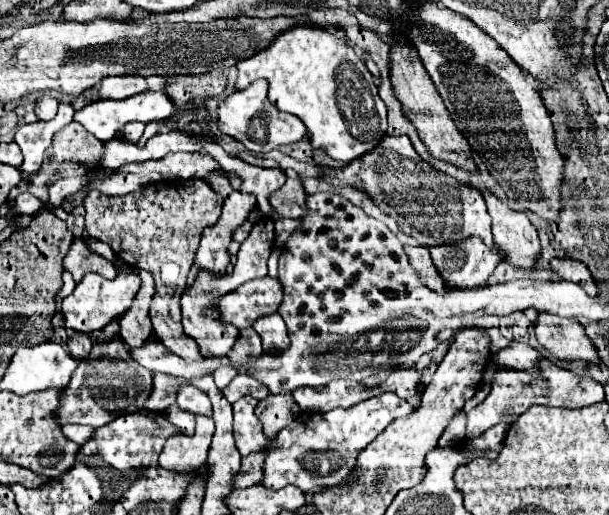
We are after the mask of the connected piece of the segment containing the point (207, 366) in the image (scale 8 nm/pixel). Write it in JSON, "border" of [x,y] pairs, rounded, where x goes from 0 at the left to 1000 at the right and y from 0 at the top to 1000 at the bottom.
{"border":[[[245,664],[245,668],[235,668],[232,676],[212,676],[212,683],[215,683],[218,699],[225,699],[225,707],[245,715],[248,722],[268,722],[268,726],[304,734],[304,738],[333,734],[337,726],[353,722],[356,711],[379,707],[376,695],[369,695],[369,691],[307,707],[297,691],[278,683],[264,664]]]}

